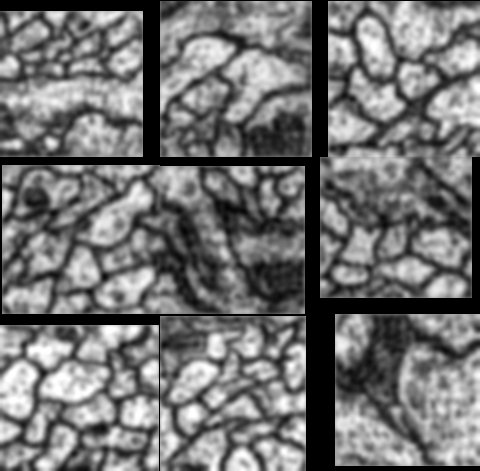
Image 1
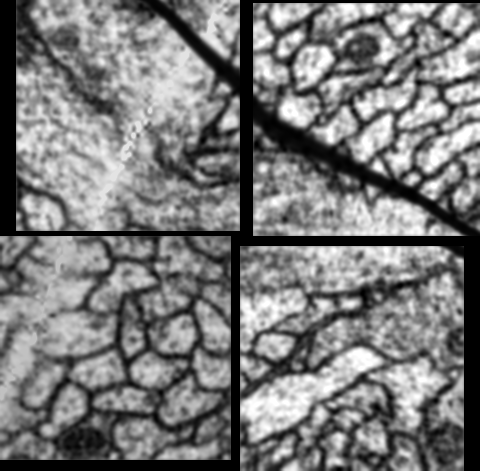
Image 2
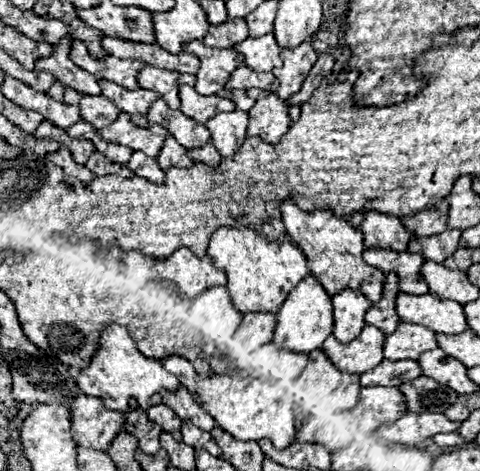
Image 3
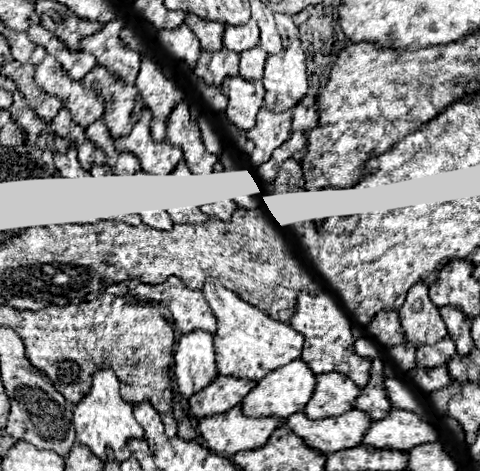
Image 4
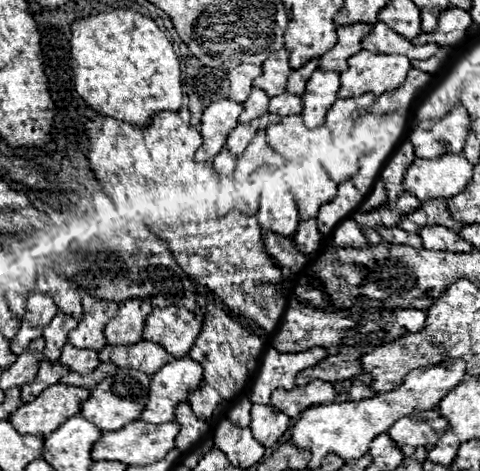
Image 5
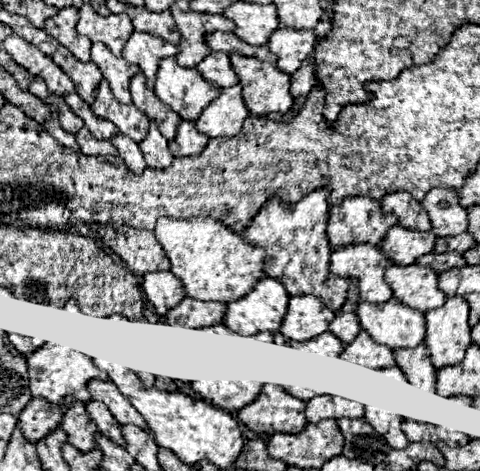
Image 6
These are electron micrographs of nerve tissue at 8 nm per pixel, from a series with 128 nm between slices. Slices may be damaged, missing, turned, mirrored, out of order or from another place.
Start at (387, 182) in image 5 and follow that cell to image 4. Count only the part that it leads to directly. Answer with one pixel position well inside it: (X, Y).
(121, 109)

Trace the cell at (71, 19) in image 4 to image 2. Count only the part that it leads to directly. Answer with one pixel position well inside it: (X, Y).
(473, 89)

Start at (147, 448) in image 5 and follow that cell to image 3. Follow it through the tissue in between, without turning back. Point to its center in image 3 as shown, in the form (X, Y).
(442, 317)

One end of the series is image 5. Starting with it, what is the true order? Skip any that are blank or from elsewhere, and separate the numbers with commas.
5, 1, 2, 6, 4, 3

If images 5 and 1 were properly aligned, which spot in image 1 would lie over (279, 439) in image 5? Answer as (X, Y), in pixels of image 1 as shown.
(420, 101)

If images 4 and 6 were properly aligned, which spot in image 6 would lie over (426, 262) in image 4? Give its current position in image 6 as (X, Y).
(448, 165)

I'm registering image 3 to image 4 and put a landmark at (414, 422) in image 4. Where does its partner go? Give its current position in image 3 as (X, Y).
(423, 337)

